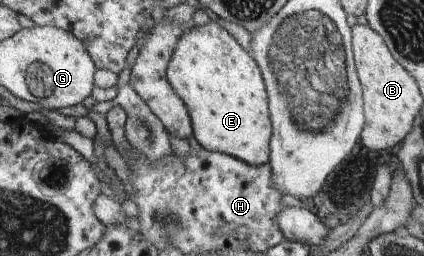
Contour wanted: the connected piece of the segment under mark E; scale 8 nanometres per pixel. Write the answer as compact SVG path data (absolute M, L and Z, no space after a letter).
M212 21L179 40L167 77L190 111L196 140L205 149L229 154L250 166L270 163L274 125L262 69L225 28Z

